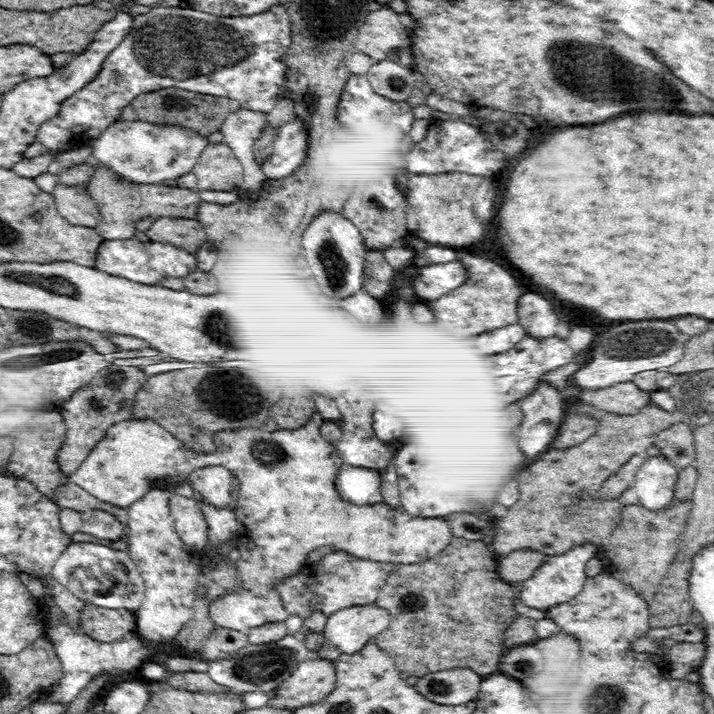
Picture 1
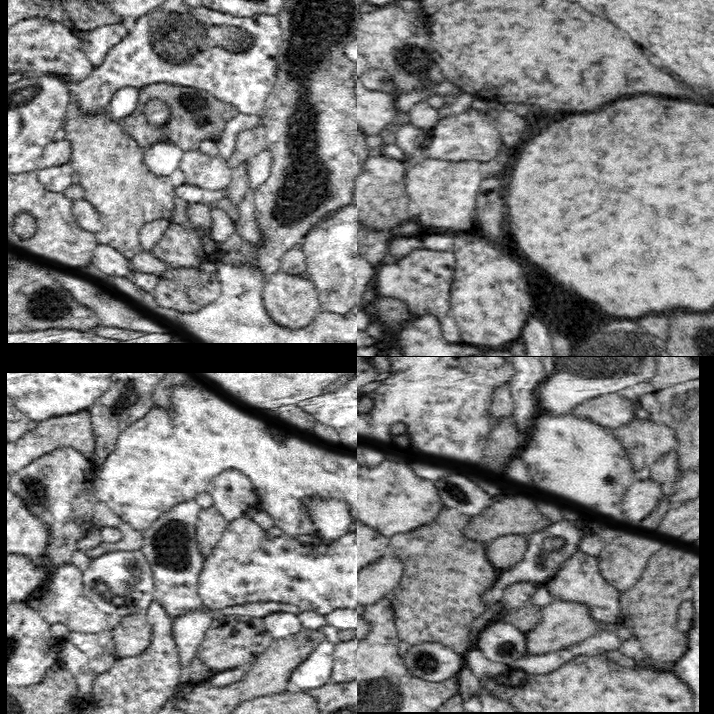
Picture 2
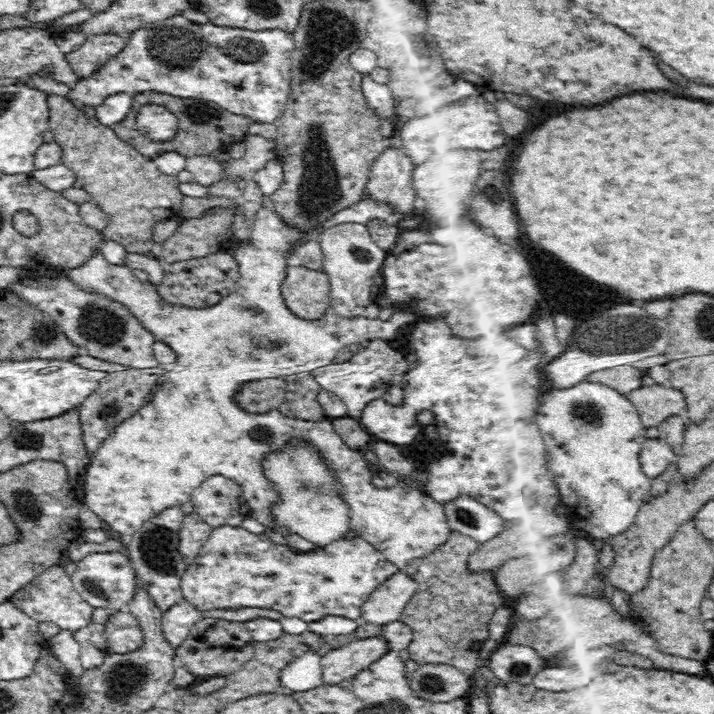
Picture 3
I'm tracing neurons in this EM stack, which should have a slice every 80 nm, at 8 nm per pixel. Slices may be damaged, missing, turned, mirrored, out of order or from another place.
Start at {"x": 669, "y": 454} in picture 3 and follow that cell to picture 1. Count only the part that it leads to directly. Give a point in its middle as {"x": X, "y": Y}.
{"x": 655, "y": 484}

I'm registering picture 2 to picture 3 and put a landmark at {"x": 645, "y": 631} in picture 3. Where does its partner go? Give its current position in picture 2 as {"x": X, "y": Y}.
{"x": 627, "y": 629}

